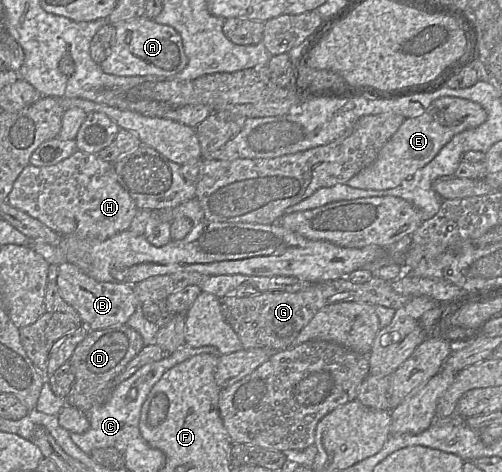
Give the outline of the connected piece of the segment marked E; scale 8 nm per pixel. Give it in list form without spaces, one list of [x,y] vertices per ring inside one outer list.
[[[453,96],[441,97],[422,115],[406,118],[382,147],[377,158],[355,174],[347,184],[353,188],[369,190],[395,188],[427,165],[456,134],[476,128],[486,119],[485,109],[476,102]]]

